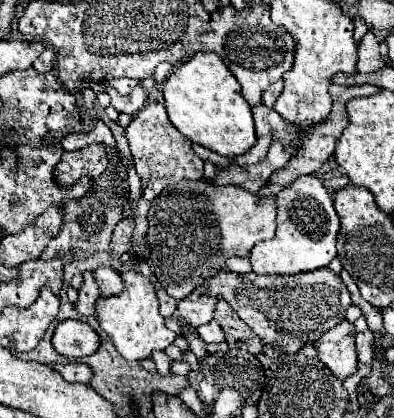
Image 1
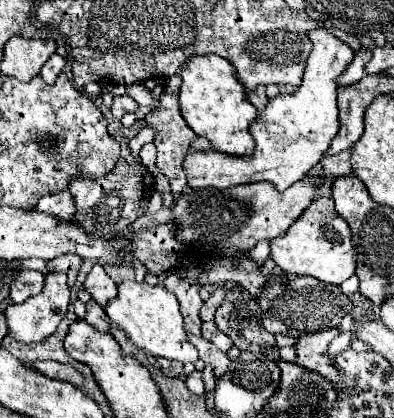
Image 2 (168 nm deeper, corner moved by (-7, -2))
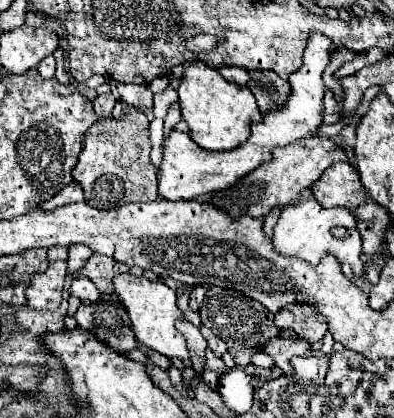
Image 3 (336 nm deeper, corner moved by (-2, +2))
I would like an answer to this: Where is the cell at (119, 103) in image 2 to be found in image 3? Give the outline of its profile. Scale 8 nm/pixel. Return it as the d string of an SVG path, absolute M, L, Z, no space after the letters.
M111 93L107 95L97 95L93 99L93 109L99 117L111 117L111 111L113 111L113 105L115 105L115 97Z

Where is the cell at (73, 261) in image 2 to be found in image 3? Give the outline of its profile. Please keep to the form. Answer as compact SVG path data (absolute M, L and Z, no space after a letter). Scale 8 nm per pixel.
M81 243L71 245L71 247L69 247L69 259L67 259L67 263L69 263L69 273L79 271L79 269L87 263L87 259L89 259L91 255L93 255L93 253L91 253L89 247L85 247L85 245L81 245Z

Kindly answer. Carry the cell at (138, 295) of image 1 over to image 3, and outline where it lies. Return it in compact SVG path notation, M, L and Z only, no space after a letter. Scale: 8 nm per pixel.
M129 273L125 275L115 275L113 277L113 285L115 285L115 293L117 297L123 301L135 337L139 337L139 343L143 343L149 349L159 351L161 355L169 357L169 359L187 359L187 347L185 347L185 339L183 335L177 331L175 321L185 319L185 313L177 307L177 295L171 287L167 287L163 281L149 281L145 277L133 277Z

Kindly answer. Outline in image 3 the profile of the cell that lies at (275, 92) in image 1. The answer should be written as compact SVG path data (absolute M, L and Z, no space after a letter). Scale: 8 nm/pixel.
M249 71L249 77L251 79L247 81L247 87L255 95L263 115L267 111L281 109L287 103L291 85L283 81L279 75L275 75L273 71Z

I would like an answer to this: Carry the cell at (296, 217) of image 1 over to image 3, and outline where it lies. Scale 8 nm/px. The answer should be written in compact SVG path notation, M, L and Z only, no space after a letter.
M315 199L297 201L287 205L275 225L273 235L275 249L283 255L295 255L307 259L309 263L317 263L323 255L335 255L339 261L349 261L353 275L363 277L363 261L361 261L361 233L357 229L355 217L345 207L321 207Z

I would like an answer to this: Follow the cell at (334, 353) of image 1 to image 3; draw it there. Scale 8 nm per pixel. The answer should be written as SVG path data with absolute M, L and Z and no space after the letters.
M273 337L273 339L267 339L263 351L267 355L273 357L275 365L285 373L285 375L291 375L291 365L289 365L289 359L293 355L307 355L309 351L309 343L303 341L303 339L283 339L283 337Z

